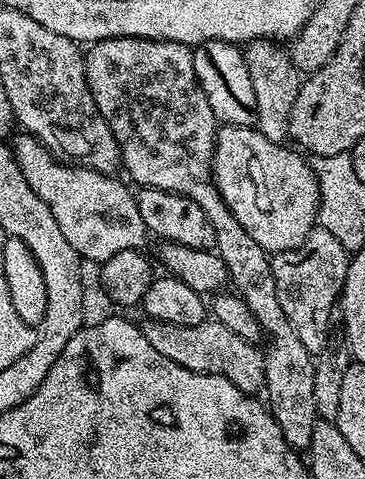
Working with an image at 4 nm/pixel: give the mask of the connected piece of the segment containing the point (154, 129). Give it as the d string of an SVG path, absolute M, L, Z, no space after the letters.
M106 38L100 42L92 42L86 47L83 63L89 92L93 92L93 100L97 104L97 112L105 116L105 124L109 124L119 145L122 169L127 169L128 176L137 184L135 186L161 188L165 192L185 196L193 200L193 204L201 204L201 212L209 216L209 224L213 224L215 233L213 249L225 264L234 293L243 298L245 304L249 304L249 312L253 312L265 335L263 384L271 415L277 420L292 450L310 451L313 428L316 422L320 421L317 399L313 396L315 358L305 348L305 344L301 344L297 332L293 332L293 324L289 324L289 316L285 316L284 310L281 309L281 300L277 300L277 284L273 280L268 251L263 250L261 244L257 244L257 240L253 240L253 236L249 236L249 232L241 228L241 224L237 224L237 218L233 216L233 212L229 212L219 189L215 187L211 161L215 155L217 119L213 108L209 108L209 100L205 100L205 92L197 80L197 72L193 68L192 47L180 42L152 38Z

